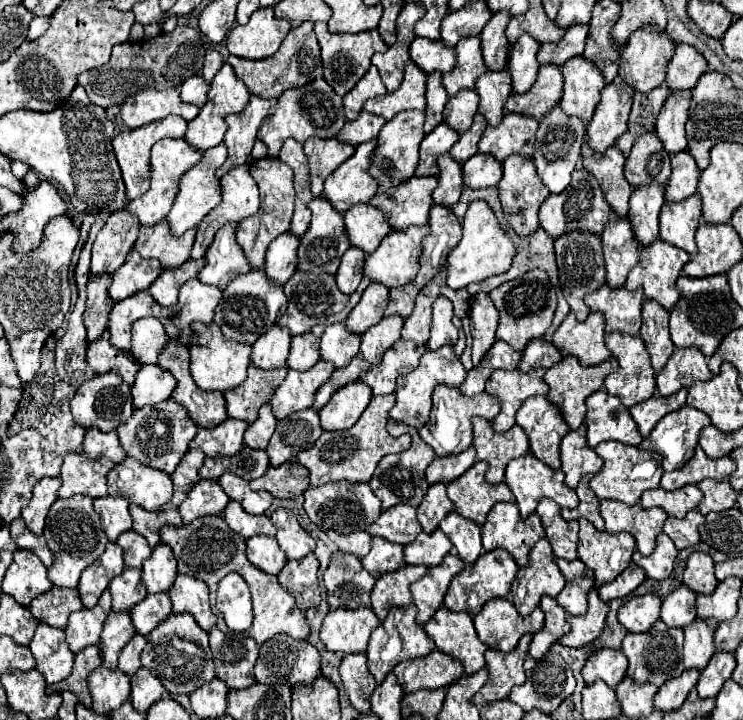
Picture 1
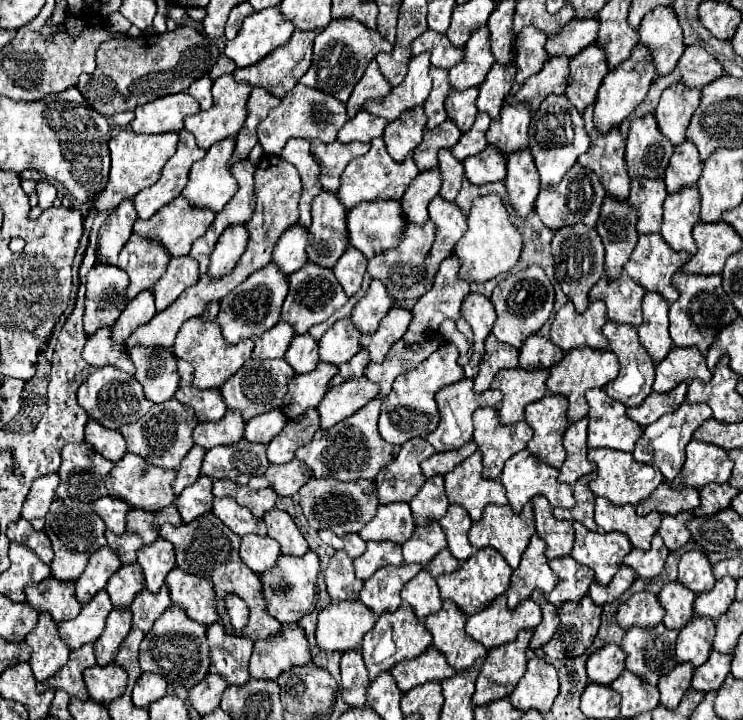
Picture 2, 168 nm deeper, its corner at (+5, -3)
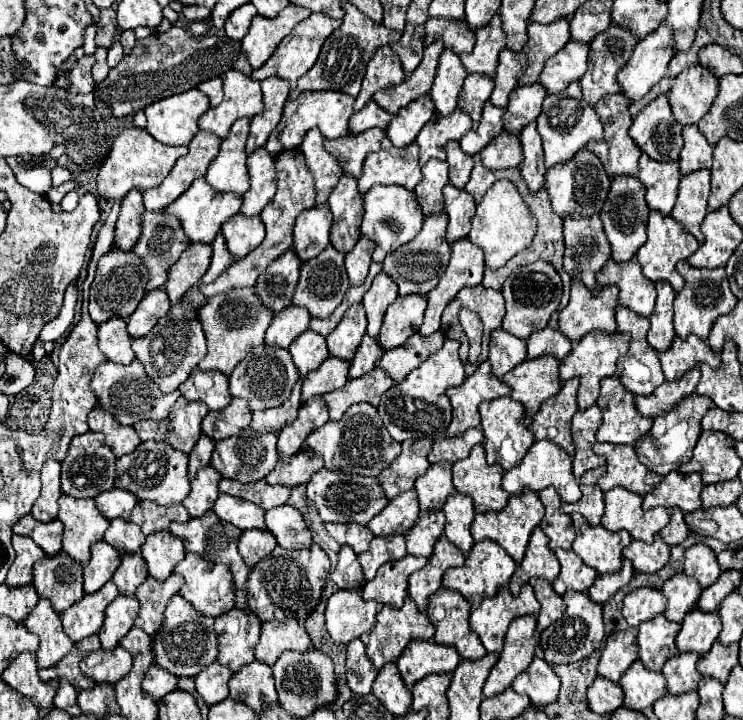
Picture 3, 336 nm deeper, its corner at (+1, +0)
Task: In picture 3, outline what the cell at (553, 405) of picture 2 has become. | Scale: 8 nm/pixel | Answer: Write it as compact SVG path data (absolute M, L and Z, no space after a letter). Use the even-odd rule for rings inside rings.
M570 379L564 383L558 395L546 399L536 413L530 429L536 439L550 439L560 445L568 455L574 455L574 441L570 431L572 415L578 411L576 393L578 393L578 379Z

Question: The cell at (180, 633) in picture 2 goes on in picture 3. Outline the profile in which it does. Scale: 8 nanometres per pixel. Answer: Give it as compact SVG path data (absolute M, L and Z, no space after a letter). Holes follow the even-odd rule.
M174 595L164 611L164 623L152 639L156 665L172 671L178 677L196 677L202 667L210 665L218 657L218 641L214 633L214 619L200 615L188 601Z

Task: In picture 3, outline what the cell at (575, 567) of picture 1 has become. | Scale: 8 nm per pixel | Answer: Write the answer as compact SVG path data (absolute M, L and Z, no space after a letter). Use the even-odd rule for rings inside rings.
M554 549L558 561L560 561L560 575L556 581L552 581L552 587L558 595L564 595L566 589L574 591L588 591L590 585L596 579L596 569L584 565L580 557L574 551L564 551L564 549Z

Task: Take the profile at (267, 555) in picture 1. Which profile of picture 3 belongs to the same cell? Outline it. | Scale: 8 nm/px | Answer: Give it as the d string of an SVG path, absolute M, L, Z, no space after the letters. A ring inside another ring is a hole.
M246 529L240 535L238 541L238 551L248 567L254 567L260 559L272 553L276 547L276 537L270 531L260 531L260 529Z

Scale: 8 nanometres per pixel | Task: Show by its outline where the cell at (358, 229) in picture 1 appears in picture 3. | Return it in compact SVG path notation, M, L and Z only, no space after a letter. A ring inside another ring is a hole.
M376 185L364 195L364 219L362 219L362 235L376 241L376 249L372 259L382 263L384 257L396 251L400 245L412 241L422 227L424 213L420 211L418 199L414 191L408 191L400 185Z

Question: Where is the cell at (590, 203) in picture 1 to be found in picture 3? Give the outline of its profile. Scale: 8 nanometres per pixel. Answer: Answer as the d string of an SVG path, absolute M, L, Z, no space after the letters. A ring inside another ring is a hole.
M580 149L576 153L576 159L570 159L570 163L556 165L546 171L546 189L552 201L552 209L560 217L570 217L574 213L590 217L602 209L610 189L610 177L606 175L600 159L594 153L590 153L588 149Z

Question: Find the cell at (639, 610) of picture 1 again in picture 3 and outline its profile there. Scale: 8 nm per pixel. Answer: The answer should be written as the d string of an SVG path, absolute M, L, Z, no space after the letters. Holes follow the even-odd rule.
M640 587L624 597L622 615L630 627L638 627L640 623L662 613L664 609L666 609L666 599L660 589Z

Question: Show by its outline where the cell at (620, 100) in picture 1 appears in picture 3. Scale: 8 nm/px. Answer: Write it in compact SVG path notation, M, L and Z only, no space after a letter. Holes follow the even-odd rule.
M662 23L654 33L636 45L630 61L618 73L618 83L622 85L624 95L628 95L632 101L644 97L650 87L654 87L666 75L674 53L672 29L668 23Z

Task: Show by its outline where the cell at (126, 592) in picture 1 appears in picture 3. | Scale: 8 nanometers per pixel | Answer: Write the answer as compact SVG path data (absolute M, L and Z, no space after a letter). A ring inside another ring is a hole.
M132 553L132 555L124 555L120 567L116 569L112 581L118 587L118 593L122 595L134 595L138 585L144 583L144 579L148 577L148 567L142 559L140 553Z

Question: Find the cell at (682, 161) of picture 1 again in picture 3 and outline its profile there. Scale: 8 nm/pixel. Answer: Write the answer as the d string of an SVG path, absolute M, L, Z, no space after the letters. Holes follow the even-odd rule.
M698 125L684 127L684 149L680 153L680 171L688 175L702 167L712 167L712 145L700 135Z

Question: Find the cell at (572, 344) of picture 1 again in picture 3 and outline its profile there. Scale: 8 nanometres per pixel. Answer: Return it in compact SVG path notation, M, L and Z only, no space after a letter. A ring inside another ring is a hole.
M578 277L572 279L572 289L570 289L570 303L568 307L564 307L560 311L560 331L572 341L580 341L586 333L590 331L616 331L616 305L618 305L618 287L616 285L608 285L604 287L598 295L592 295Z

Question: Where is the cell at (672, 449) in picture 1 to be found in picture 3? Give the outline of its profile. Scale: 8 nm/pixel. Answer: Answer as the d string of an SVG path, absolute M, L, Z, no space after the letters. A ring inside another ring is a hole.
M692 393L688 397L684 397L678 407L674 407L674 411L666 411L664 415L656 415L654 419L654 425L652 429L642 435L636 443L634 443L634 449L636 449L636 455L638 459L654 473L658 475L668 475L670 471L678 469L682 463L690 461L692 457L692 449L696 445L696 439L700 435L700 421L702 417L706 415L706 411L712 407L712 399L704 397L704 395L698 395L698 393Z

